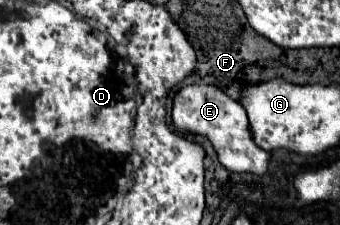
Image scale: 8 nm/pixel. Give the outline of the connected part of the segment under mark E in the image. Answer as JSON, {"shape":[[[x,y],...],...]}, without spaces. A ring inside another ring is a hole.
{"shape":[[[189,84],[181,88],[173,98],[173,126],[177,132],[205,136],[219,158],[219,164],[225,166],[231,174],[255,174],[255,176],[267,176],[269,174],[269,160],[271,156],[255,146],[249,134],[249,120],[239,106],[225,90],[213,84]]]}

